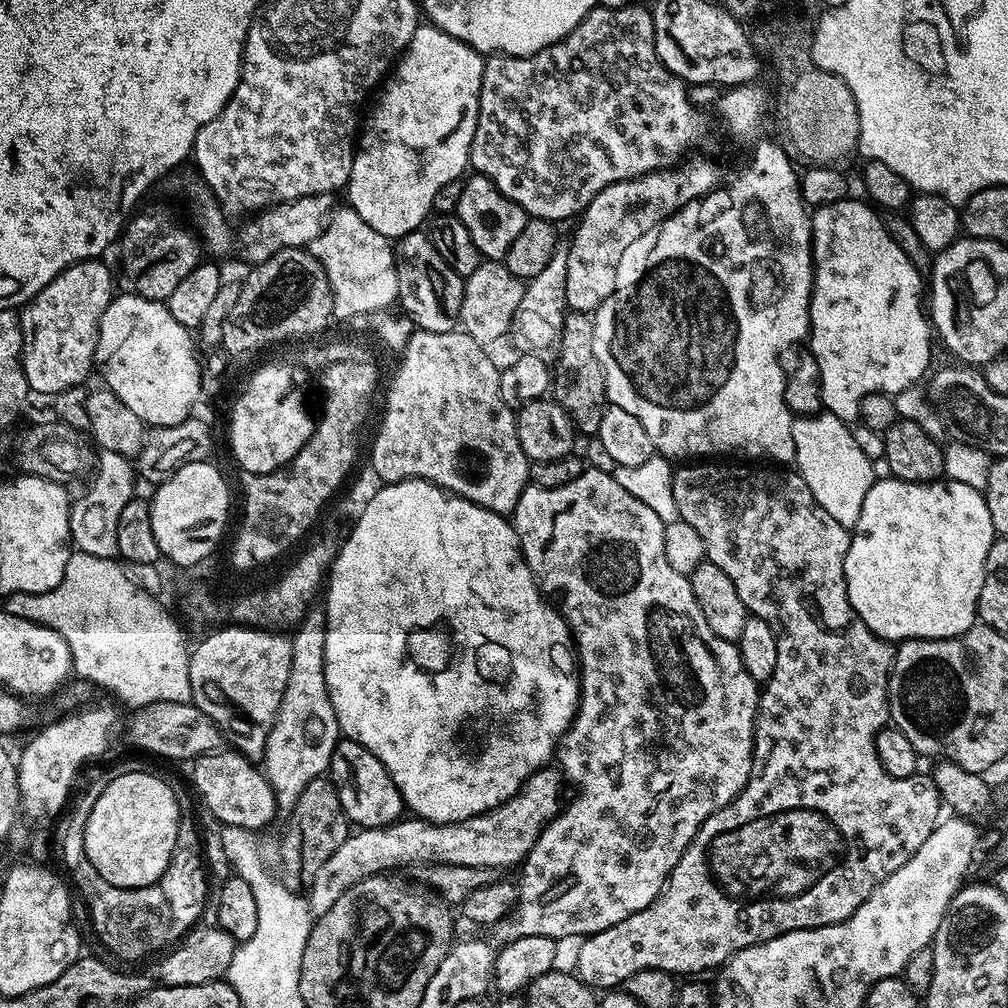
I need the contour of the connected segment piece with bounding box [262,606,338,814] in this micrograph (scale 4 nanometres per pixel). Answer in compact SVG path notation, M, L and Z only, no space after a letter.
M313 606L291 633L290 678L286 681L286 694L282 694L276 721L266 738L262 771L274 790L277 809L284 814L291 812L310 782L321 779L329 771L336 749L336 715L326 690L327 629L327 611Z

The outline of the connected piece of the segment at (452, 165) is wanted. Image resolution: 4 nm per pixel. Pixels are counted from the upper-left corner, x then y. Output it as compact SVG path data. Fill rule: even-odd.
M417 23L410 42L404 47L403 52L400 53L394 67L391 69L390 75L383 81L382 87L379 89L379 92L381 91L380 97L378 97L378 92L378 95L375 97L375 100L377 99L376 105L373 106L372 113L368 116L368 121L366 121L367 116L363 121L362 131L358 136L358 147L355 149L352 158L352 169L346 185L346 193L348 192L347 203L356 211L358 218L362 218L362 222L366 222L366 226L370 226L378 234L389 238L399 238L417 231L429 219L430 213L433 211L432 203L434 198L438 198L438 190L442 190L442 186L446 186L452 180L460 180L465 175L466 169L469 167L468 155L470 154L470 146L472 145L474 130L478 122L478 106L480 105L480 87L482 86L484 62L485 57L481 53L475 52L466 42L446 34L442 29L436 28L430 23Z

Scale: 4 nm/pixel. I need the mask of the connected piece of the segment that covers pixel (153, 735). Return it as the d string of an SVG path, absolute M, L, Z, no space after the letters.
M191 702L151 703L150 706L135 709L130 715L126 736L132 745L142 750L141 753L190 762L206 753L223 749L223 732Z

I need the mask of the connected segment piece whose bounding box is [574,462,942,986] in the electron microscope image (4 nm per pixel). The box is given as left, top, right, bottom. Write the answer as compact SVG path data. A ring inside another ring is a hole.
M692 462L680 466L672 473L674 482L674 502L678 502L680 519L690 522L698 534L702 534L704 554L707 563L718 566L730 582L734 582L734 590L738 590L738 598L748 607L749 613L762 622L766 622L774 630L778 642L778 666L774 666L774 674L763 685L760 694L760 705L756 707L756 739L752 746L752 769L746 786L729 804L722 806L698 830L698 834L688 844L682 854L678 866L668 875L664 889L638 914L630 914L618 926L610 926L610 930L602 930L598 934L579 941L580 949L576 952L574 972L582 983L588 985L591 980L616 980L621 986L630 978L630 974L638 974L643 968L657 968L663 972L671 972L680 978L688 978L691 972L704 972L707 968L719 969L724 961L729 960L735 952L746 946L754 946L766 942L775 936L781 936L803 928L830 926L834 922L842 922L862 906L862 902L882 883L898 866L902 866L916 853L918 846L930 838L942 816L942 801L936 783L931 775L917 774L910 778L894 778L882 770L882 762L878 762L876 735L889 723L888 714L888 676L892 673L892 663L896 657L896 648L881 636L875 636L862 622L862 618L854 610L848 597L848 587L844 577L844 563L848 553L849 529L842 527L810 494L810 486L796 470L772 470L767 472L764 466L749 466L744 462Z

